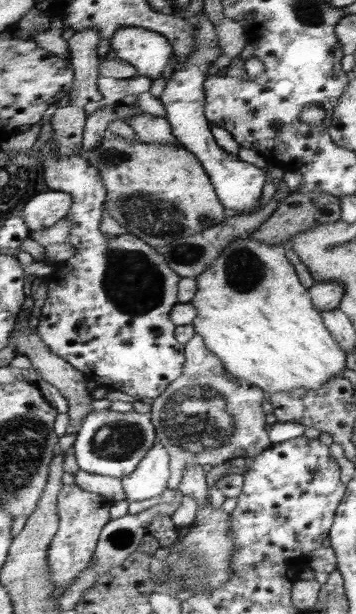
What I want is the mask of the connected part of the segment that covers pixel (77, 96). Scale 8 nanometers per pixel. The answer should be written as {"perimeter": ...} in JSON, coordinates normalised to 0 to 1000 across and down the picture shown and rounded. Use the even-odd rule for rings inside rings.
{"perimeter":[[[264,46],[213,52],[191,64],[197,103],[208,109],[208,138],[197,148],[194,173],[233,176],[244,191],[289,174],[289,155],[275,145],[275,72],[284,60]]]}

